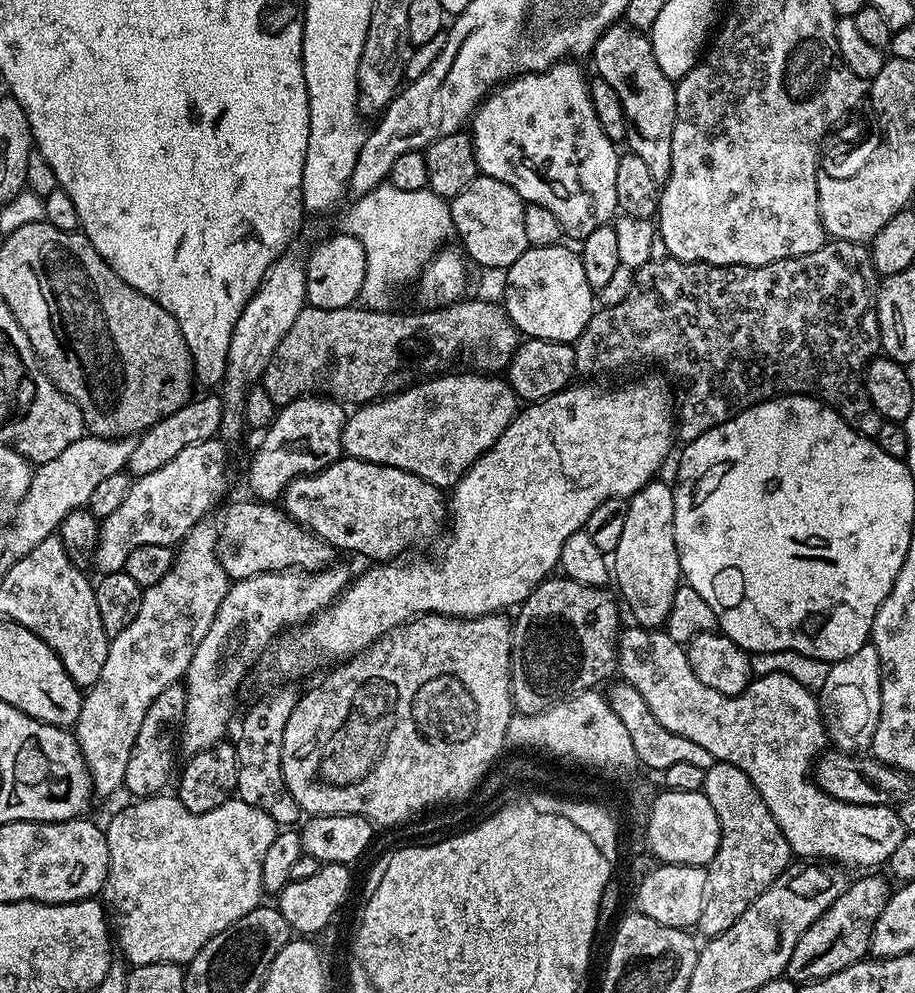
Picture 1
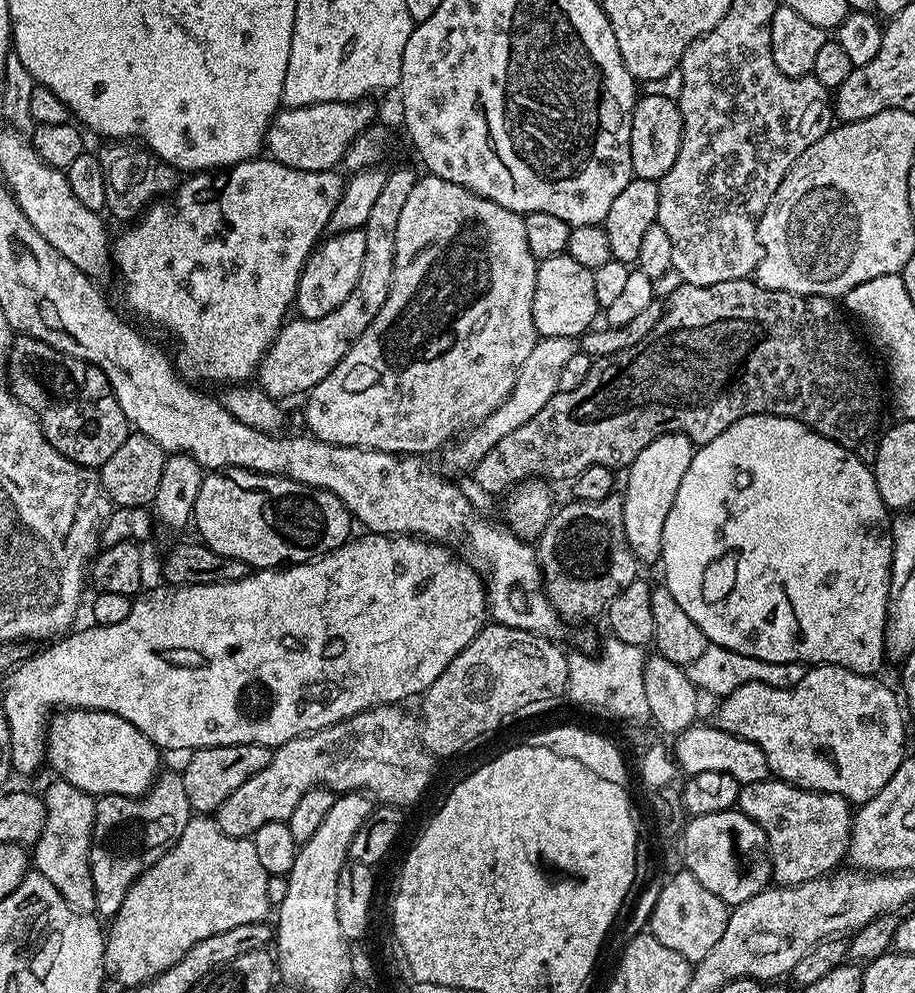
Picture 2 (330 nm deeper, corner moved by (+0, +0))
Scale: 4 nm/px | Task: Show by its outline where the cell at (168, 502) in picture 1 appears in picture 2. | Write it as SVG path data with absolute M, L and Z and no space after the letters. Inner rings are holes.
M431 174L421 175L414 190L410 190L402 214L398 218L396 257L390 294L386 294L382 310L378 310L374 322L370 322L370 326L366 326L363 334L354 341L342 362L338 362L338 366L334 366L334 370L330 370L330 374L326 374L326 378L322 378L322 382L318 382L318 386L314 386L311 392L307 393L308 405L304 408L304 420L309 428L307 431L315 439L351 448L372 448L375 452L397 454L428 454L424 452L435 453L443 449L461 430L486 419L510 394L518 378L518 370L522 370L522 362L526 362L526 357L530 355L530 350L534 350L538 339L534 326L534 282L537 263L534 254L530 254L530 246L526 243L526 226L521 213L506 210L506 206L498 206L498 202L490 202L469 188L446 182L446 178L438 178Z

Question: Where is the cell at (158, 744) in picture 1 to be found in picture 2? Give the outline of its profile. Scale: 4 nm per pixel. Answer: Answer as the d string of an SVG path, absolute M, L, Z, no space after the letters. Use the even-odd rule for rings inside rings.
M161 771L151 788L141 797L114 794L96 800L88 861L90 874L94 878L96 912L101 917L115 916L132 883L171 848L193 815L190 798L186 798L184 777L179 771Z

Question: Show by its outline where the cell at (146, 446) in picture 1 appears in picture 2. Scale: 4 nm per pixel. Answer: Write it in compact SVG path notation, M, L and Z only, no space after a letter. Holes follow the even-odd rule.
M396 168L388 172L386 186L370 210L370 218L366 218L362 229L366 238L366 254L362 257L362 274L358 274L358 282L354 290L330 314L322 318L305 320L289 319L274 338L268 352L260 360L258 369L258 387L273 401L281 402L287 396L296 396L311 392L344 355L351 350L352 344L374 322L378 310L382 310L382 302L386 302L386 294L390 294L390 282L394 274L394 258L396 257L396 235L398 234L398 218L402 214L406 198L410 190L414 190L418 172L412 168Z

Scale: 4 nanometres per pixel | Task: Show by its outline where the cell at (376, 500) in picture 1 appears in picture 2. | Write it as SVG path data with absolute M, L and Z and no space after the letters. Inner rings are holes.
M221 468L219 470L209 471L204 477L202 486L196 490L194 510L190 513L190 516L194 521L194 528L196 524L197 530L200 531L199 539L204 545L218 554L226 554L230 558L238 558L242 562L246 562L249 569L252 570L263 570L266 568L279 569L281 566L305 564L308 560L314 560L318 556L324 556L328 552L333 552L336 548L341 548L343 544L347 544L353 535L352 527L354 527L352 513L349 512L348 507L331 490L322 490L309 484L294 482L285 476L271 476L265 472L251 472L245 468Z

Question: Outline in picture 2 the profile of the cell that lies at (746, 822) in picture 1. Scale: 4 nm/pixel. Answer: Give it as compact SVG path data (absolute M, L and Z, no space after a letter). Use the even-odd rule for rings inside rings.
M769 778L740 785L739 811L750 817L768 839L772 880L777 885L821 879L841 867L852 837L853 809L847 800L825 792L809 792L785 780Z

